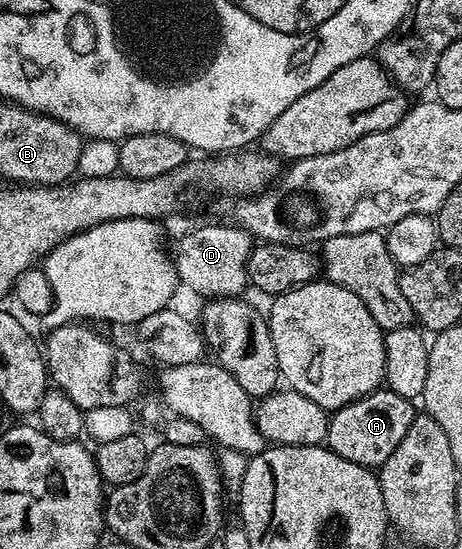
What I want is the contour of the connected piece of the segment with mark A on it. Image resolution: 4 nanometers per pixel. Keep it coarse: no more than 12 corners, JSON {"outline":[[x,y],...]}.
{"outline":[[387,389],[331,412],[326,446],[378,469],[418,411]]}

